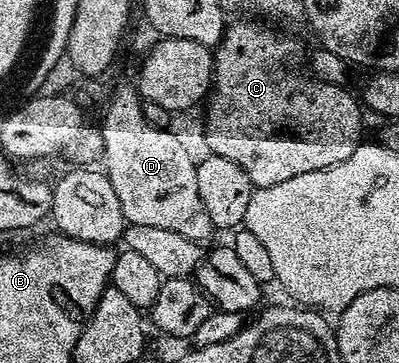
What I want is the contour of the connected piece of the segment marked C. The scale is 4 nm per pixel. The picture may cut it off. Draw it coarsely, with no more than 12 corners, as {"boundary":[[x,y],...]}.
{"boundary":[[236,19],[204,141],[256,189],[350,159],[362,105]]}

